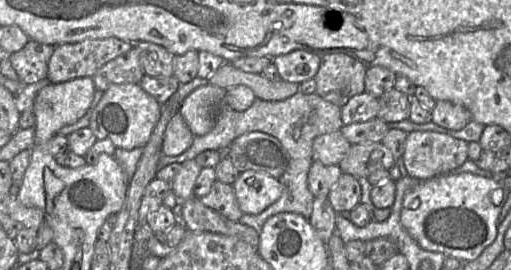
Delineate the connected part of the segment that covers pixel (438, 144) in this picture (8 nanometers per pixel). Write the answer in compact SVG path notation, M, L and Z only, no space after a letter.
M437 132L409 133L402 156L408 176L425 181L454 171L468 160L468 144Z

